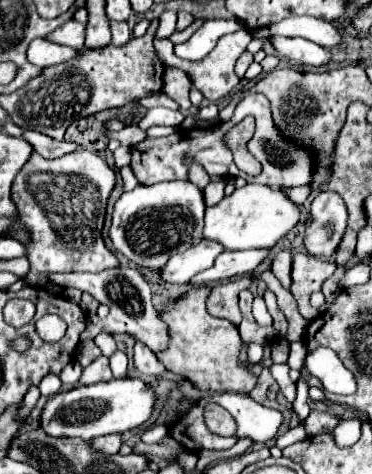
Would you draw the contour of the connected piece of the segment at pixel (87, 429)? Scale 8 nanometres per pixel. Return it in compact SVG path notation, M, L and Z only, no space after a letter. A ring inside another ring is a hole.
M131 376L123 380L97 382L91 386L77 386L67 392L59 392L51 400L47 400L41 414L41 426L49 436L73 436L93 440L97 436L139 428L151 418L155 400L157 396L153 388L141 378Z

